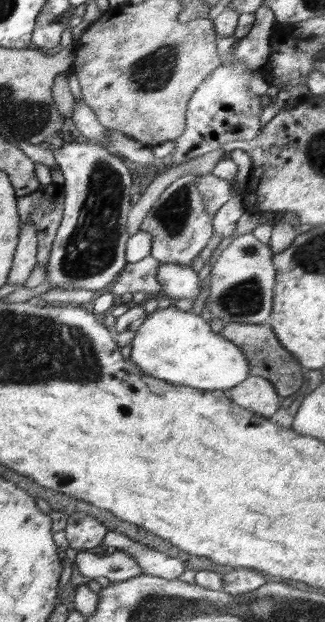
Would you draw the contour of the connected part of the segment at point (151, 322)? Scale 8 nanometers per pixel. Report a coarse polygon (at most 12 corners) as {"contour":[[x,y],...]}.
{"contour":[[175,306],[148,315],[130,360],[174,385],[228,391],[240,346]]}

